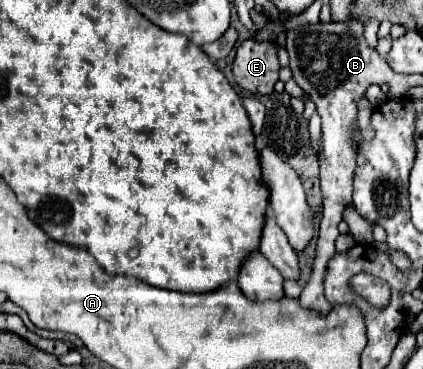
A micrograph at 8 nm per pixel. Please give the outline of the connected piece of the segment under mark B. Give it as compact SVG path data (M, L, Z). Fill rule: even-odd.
M350 17L342 23L316 23L302 25L286 33L286 51L290 55L290 69L296 83L310 93L316 109L322 117L322 133L324 133L324 159L320 161L320 183L322 183L322 221L320 221L320 237L316 249L316 261L312 269L310 283L304 287L300 295L300 305L304 309L316 311L318 315L326 315L332 305L324 299L322 275L326 273L326 263L336 253L334 243L338 233L338 223L342 221L342 211L348 201L352 201L352 175L356 169L356 149L352 143L352 129L358 117L358 99L366 93L368 85L384 79L384 59L372 49L364 39L364 25Z

